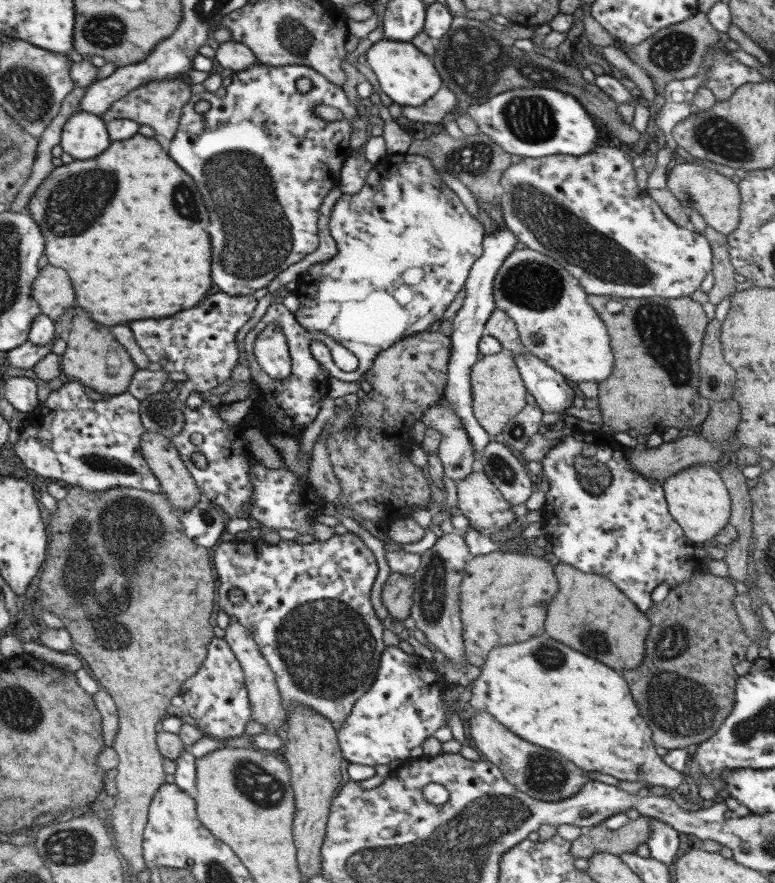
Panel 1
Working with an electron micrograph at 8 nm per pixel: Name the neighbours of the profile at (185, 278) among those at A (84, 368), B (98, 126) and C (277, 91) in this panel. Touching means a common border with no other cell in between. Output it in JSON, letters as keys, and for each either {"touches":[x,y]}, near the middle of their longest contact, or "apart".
{"A":{"touches":[95,321]},"B":{"touches":[94,156]},"C":{"touches":[204,205]}}

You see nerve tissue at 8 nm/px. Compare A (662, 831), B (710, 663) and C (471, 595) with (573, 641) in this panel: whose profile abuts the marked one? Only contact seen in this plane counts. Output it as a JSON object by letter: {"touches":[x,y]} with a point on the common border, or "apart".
{"A":"apart","B":{"touches":[643,644]},"C":{"touches":[552,598]}}

